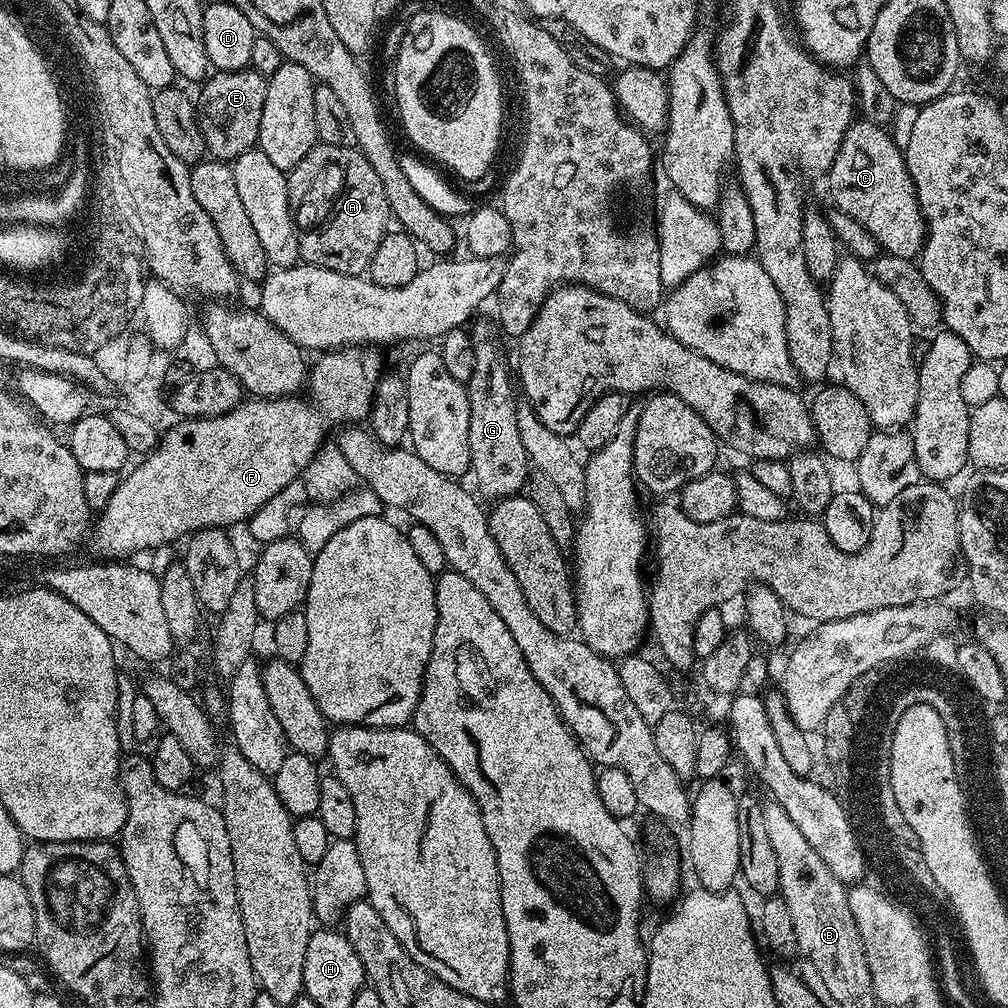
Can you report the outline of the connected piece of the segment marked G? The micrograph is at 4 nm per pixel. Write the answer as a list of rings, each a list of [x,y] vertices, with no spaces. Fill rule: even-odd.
[[[491,319],[479,320],[470,328],[474,342],[474,374],[470,374],[466,385],[470,402],[470,472],[473,477],[476,475],[479,495],[489,496],[489,501],[495,502],[525,491],[530,461],[518,434],[518,392],[514,387],[513,369],[512,372],[508,369],[508,360],[496,341],[497,325]]]

